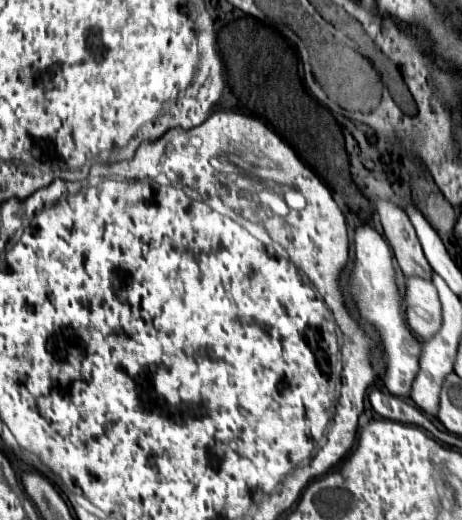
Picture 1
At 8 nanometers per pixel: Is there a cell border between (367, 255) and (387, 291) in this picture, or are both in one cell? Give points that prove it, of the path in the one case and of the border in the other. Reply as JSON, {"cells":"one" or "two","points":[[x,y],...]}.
{"cells":"one","points":[[377,273]]}

